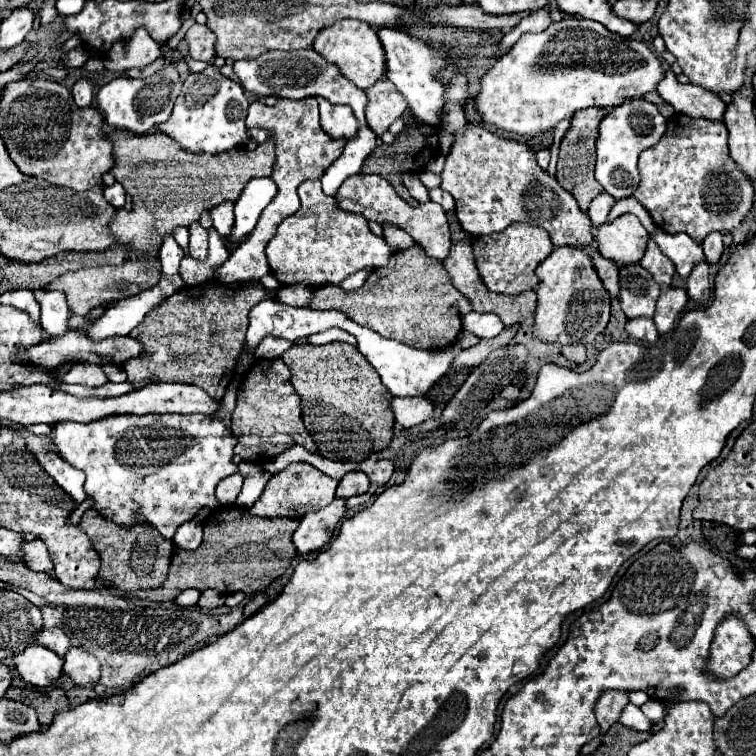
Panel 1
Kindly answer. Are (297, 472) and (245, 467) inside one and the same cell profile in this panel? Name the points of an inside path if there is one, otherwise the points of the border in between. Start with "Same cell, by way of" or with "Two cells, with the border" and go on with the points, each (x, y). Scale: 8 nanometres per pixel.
Two cells, with the border (249, 509), (257, 501), (257, 498), (260, 497), (272, 475)

